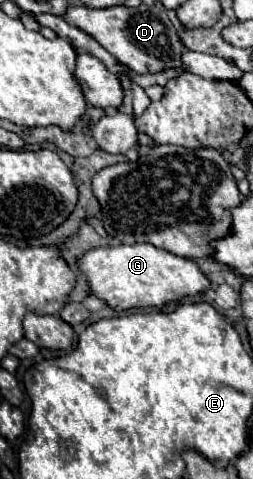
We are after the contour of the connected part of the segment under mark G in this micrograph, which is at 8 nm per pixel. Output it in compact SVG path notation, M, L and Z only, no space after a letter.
M150 243L94 247L78 259L78 269L88 281L90 293L106 301L114 311L128 311L134 307L162 307L164 303L182 295L196 295L210 283L198 269L196 261L170 255Z

